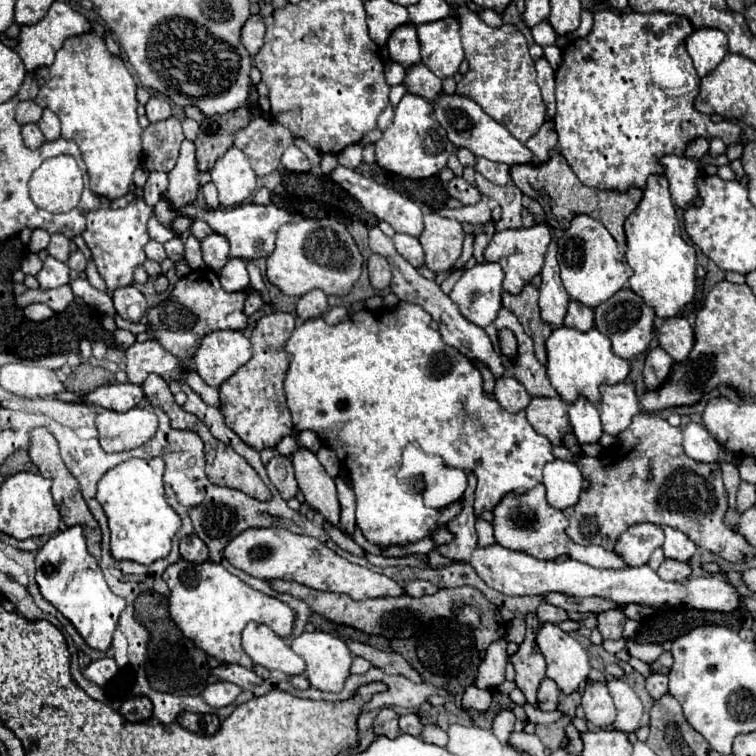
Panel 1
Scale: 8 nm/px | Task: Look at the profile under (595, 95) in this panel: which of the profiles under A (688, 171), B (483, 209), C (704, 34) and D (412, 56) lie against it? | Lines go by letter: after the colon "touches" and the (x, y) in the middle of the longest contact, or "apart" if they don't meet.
A: touches (666, 154)
B: apart
C: touches (690, 55)
D: apart

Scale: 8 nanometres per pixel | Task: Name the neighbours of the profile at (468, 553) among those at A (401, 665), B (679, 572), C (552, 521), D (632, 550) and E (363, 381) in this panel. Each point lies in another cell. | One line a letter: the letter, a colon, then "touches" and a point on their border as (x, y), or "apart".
A: apart
B: touches (670, 581)
C: touches (524, 552)
D: touches (638, 565)
E: touches (474, 491)

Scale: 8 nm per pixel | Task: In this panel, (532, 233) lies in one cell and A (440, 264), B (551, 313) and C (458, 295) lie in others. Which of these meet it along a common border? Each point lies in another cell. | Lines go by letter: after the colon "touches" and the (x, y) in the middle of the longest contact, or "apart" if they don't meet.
A: apart
B: touches (545, 253)
C: touches (502, 271)

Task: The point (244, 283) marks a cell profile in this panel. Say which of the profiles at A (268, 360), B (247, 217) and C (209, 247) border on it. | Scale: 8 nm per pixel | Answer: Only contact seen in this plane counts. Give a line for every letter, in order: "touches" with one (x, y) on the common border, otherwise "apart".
A: apart
B: touches (239, 258)
C: touches (222, 266)

